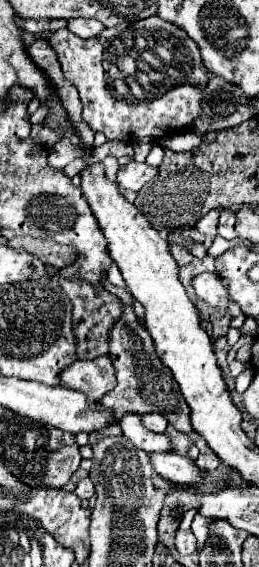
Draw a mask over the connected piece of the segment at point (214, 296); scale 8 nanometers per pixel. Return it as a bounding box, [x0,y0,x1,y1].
[192,273,228,313]

